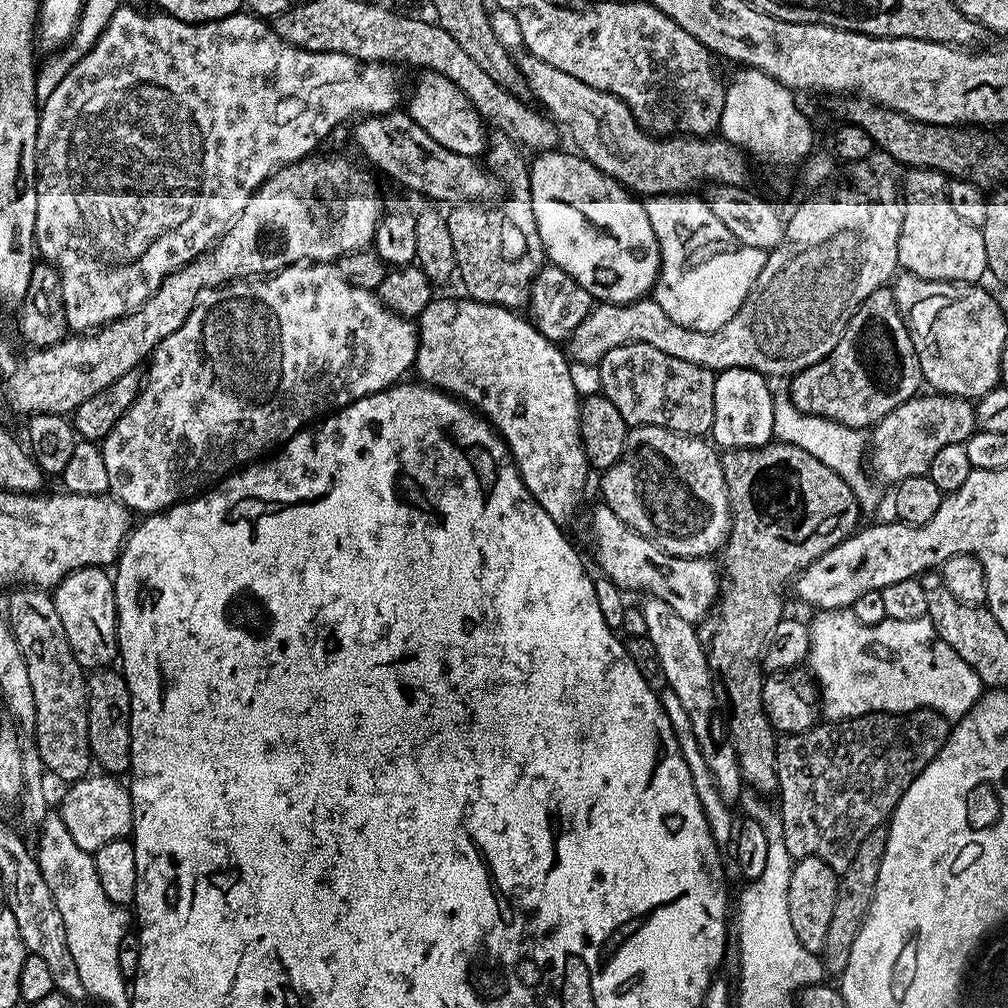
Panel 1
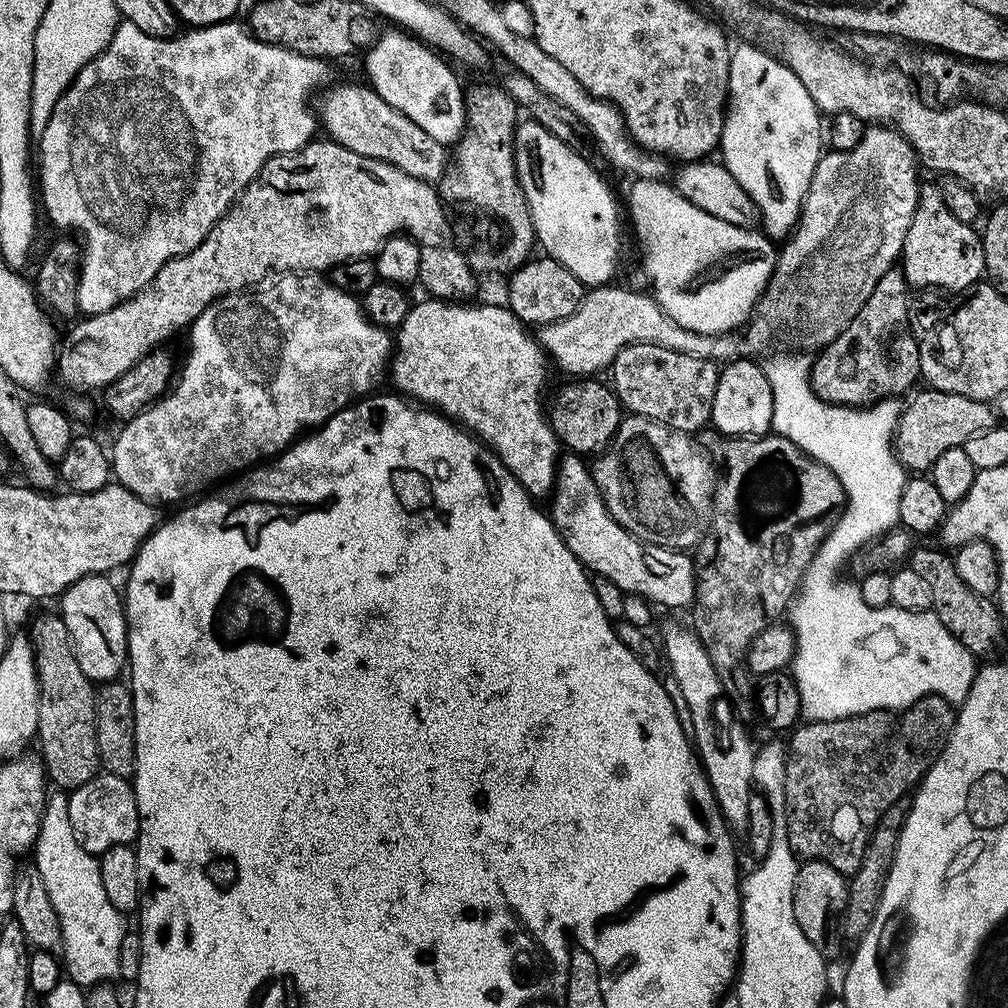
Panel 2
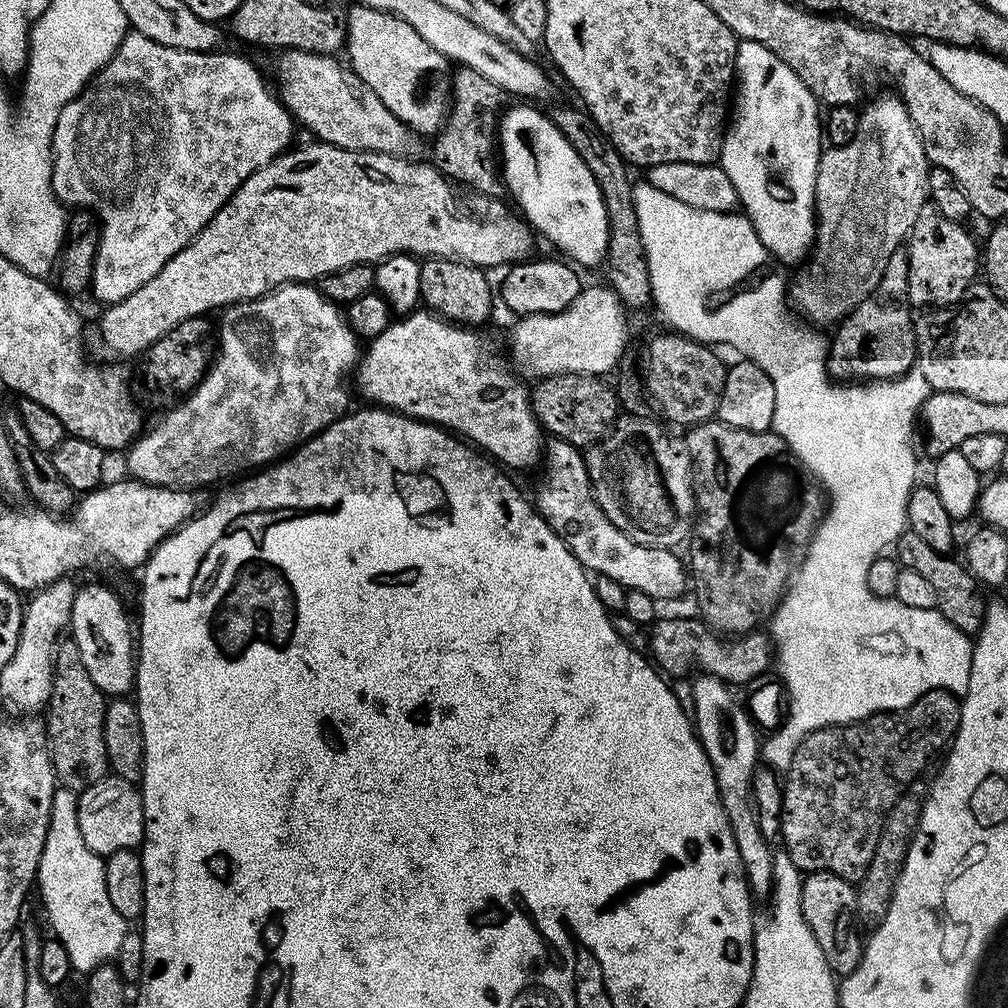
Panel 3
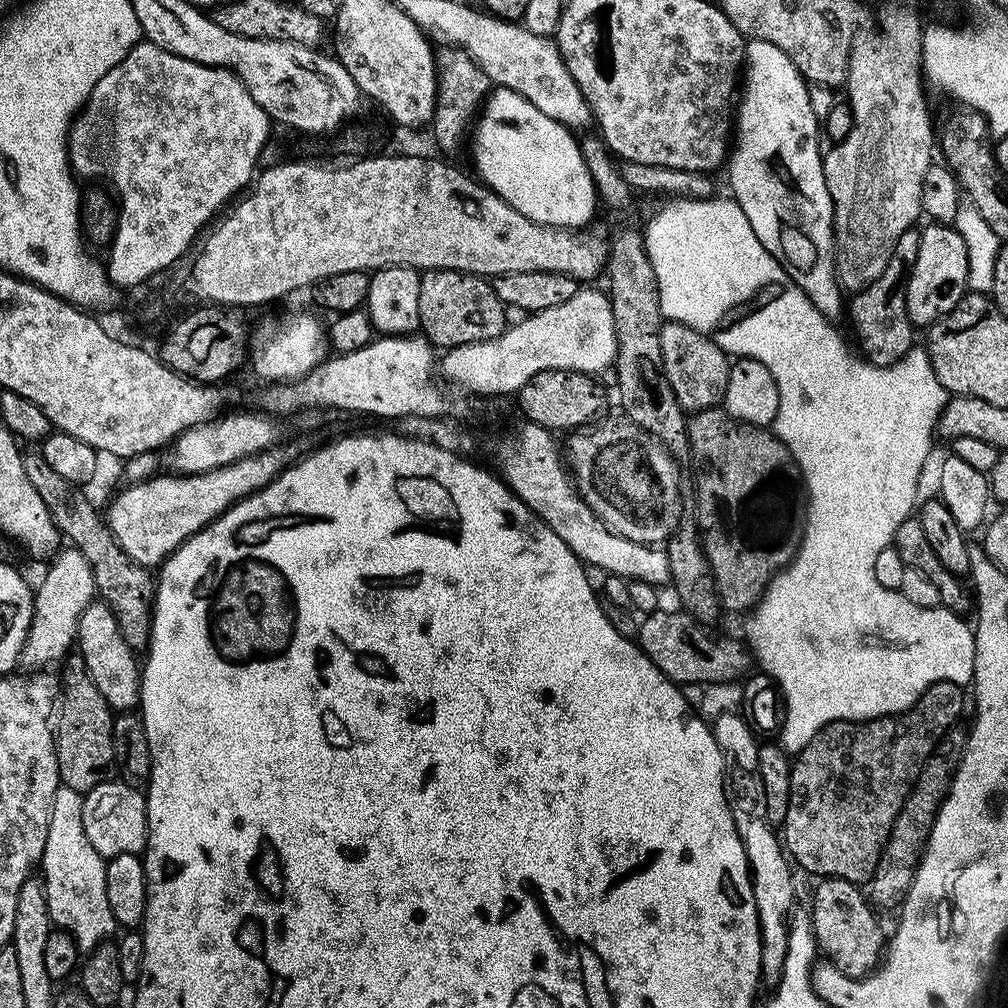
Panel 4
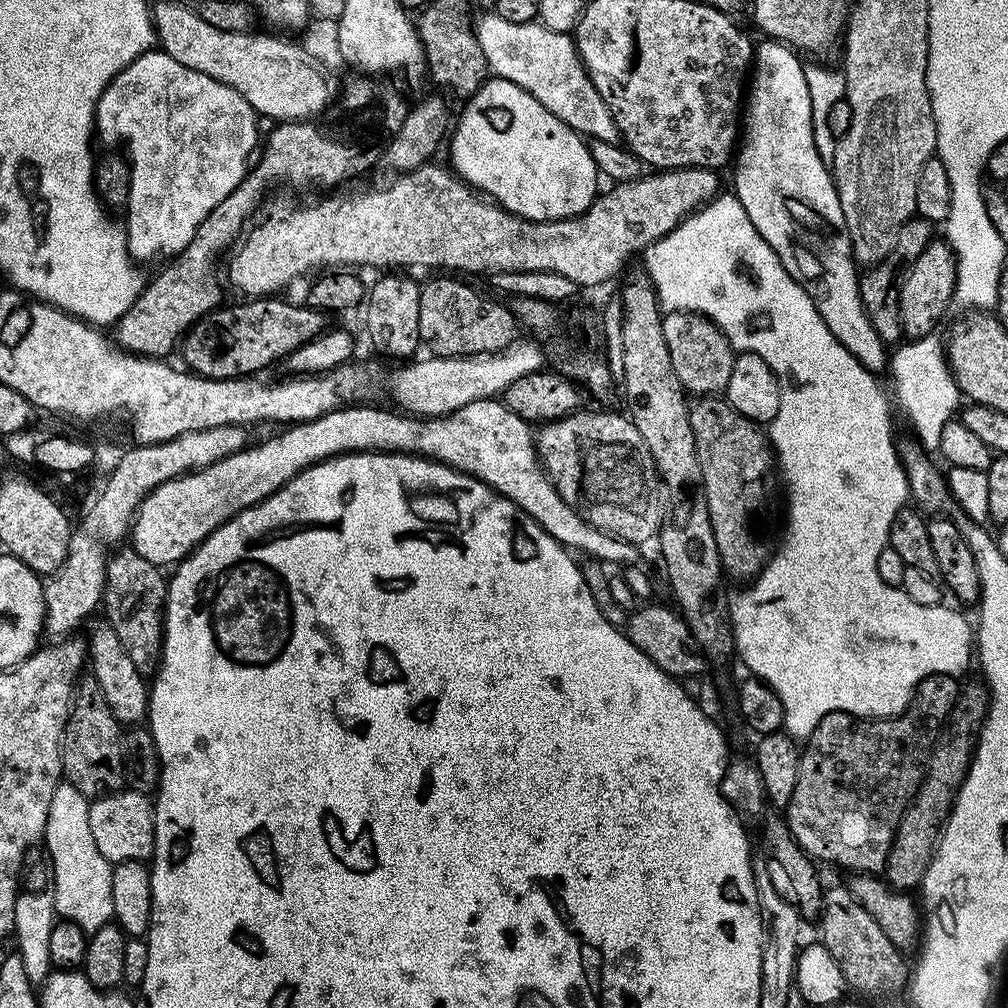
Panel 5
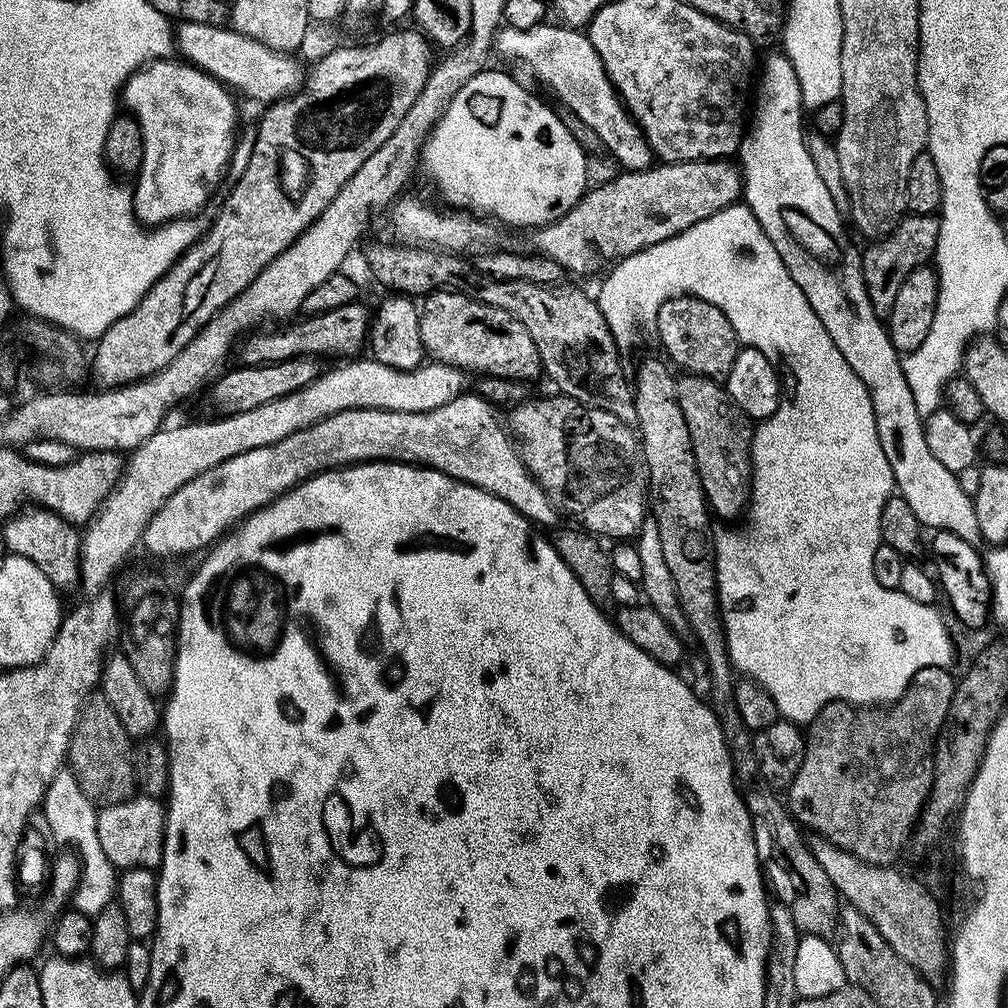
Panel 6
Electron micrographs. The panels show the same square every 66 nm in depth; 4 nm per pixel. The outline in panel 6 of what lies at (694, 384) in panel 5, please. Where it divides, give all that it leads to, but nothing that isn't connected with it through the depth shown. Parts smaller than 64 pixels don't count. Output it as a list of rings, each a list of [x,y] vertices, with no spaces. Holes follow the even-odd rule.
[[[697,296],[670,297],[657,312],[655,328],[664,347],[663,355],[677,369],[684,368],[680,370],[694,376],[727,381],[730,366],[734,366],[734,358],[739,354],[742,344],[736,341],[738,333],[734,326],[730,326],[730,318],[726,318],[718,306]]]

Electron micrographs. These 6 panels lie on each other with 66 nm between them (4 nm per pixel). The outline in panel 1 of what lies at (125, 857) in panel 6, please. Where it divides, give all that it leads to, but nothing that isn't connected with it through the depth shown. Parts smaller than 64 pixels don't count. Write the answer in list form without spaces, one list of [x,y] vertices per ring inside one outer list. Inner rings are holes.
[[[89,774],[80,780],[69,783],[60,800],[58,811],[70,838],[82,846],[82,850],[96,853],[99,848],[115,840],[127,840],[132,835],[134,810],[132,796],[127,787],[111,774]]]

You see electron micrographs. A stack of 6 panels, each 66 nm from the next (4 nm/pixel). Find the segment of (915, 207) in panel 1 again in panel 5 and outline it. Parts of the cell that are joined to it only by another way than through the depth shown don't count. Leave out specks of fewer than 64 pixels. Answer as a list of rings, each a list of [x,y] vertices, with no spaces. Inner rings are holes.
[[[933,239],[931,244],[918,254],[918,262],[910,266],[906,278],[902,282],[900,291],[900,321],[902,322],[902,333],[909,341],[921,340],[923,336],[931,336],[937,331],[940,319],[948,312],[948,307],[953,307],[956,295],[956,256],[952,248],[943,239]]]

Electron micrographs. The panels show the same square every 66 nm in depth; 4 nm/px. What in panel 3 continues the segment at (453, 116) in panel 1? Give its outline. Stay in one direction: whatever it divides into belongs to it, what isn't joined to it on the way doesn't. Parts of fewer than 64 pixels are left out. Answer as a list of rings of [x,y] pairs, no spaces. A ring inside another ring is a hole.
[[[353,3],[352,9],[347,9],[347,32],[344,45],[348,52],[348,66],[364,84],[384,102],[384,106],[398,117],[409,129],[420,136],[435,135],[447,117],[451,99],[450,62],[435,50],[416,30],[393,12],[374,10],[370,6]]]

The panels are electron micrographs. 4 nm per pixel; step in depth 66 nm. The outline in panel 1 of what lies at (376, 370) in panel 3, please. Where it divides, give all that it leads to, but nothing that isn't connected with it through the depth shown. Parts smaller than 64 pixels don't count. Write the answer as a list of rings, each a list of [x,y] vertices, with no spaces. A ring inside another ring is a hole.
[[[434,298],[422,310],[414,372],[427,387],[455,396],[479,412],[507,444],[536,504],[556,524],[568,526],[580,508],[590,473],[580,441],[582,400],[576,397],[573,365],[566,352],[564,357],[563,347],[541,334],[519,311],[461,299]]]

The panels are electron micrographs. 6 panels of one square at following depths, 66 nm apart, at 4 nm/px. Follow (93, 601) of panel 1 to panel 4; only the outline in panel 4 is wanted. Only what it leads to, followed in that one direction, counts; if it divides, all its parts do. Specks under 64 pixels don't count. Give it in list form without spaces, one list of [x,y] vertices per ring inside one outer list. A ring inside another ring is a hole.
[[[93,602],[86,606],[78,622],[75,643],[90,678],[94,678],[94,686],[98,686],[98,691],[102,693],[102,698],[106,698],[109,708],[117,713],[133,711],[140,702],[142,668],[138,660],[136,664],[137,653],[128,645],[126,638],[122,638],[122,630],[118,630],[118,622],[108,604]]]

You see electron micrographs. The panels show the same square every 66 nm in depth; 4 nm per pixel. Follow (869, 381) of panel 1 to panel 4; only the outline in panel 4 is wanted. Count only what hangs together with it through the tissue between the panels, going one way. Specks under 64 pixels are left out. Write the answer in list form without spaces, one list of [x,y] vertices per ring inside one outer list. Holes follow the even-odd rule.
[[[919,231],[902,234],[902,238],[898,238],[898,246],[894,246],[894,254],[890,254],[890,262],[886,262],[886,270],[882,270],[874,282],[855,293],[846,308],[847,315],[852,315],[852,328],[861,348],[859,351],[869,364],[876,364],[879,368],[898,362],[914,347],[914,325],[906,310],[906,282],[914,266],[914,258],[918,258],[919,241]]]

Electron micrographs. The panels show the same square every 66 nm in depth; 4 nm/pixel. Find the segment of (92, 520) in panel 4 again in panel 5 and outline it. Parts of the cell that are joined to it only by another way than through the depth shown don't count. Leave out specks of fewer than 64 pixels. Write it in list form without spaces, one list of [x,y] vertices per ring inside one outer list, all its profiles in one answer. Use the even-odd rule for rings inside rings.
[[[120,546],[109,555],[106,566],[106,582],[102,612],[105,612],[106,623],[118,634],[126,654],[134,661],[134,666],[145,676],[151,677],[160,666],[160,657],[164,646],[164,601],[168,598],[168,580],[157,565],[146,562],[131,546]]]

